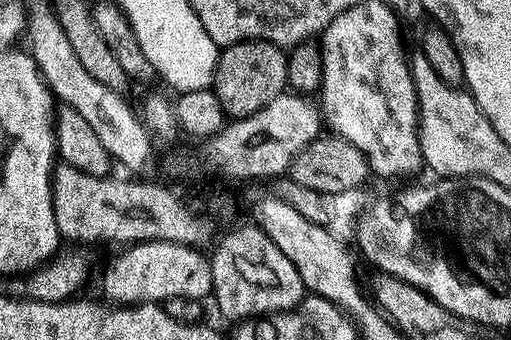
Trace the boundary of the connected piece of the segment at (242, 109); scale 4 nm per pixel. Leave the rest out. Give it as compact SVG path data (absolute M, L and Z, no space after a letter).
M239 42L233 46L223 47L216 55L216 71L212 77L210 89L216 93L216 99L229 119L245 118L258 108L270 104L274 96L285 93L288 86L288 54L273 42Z

